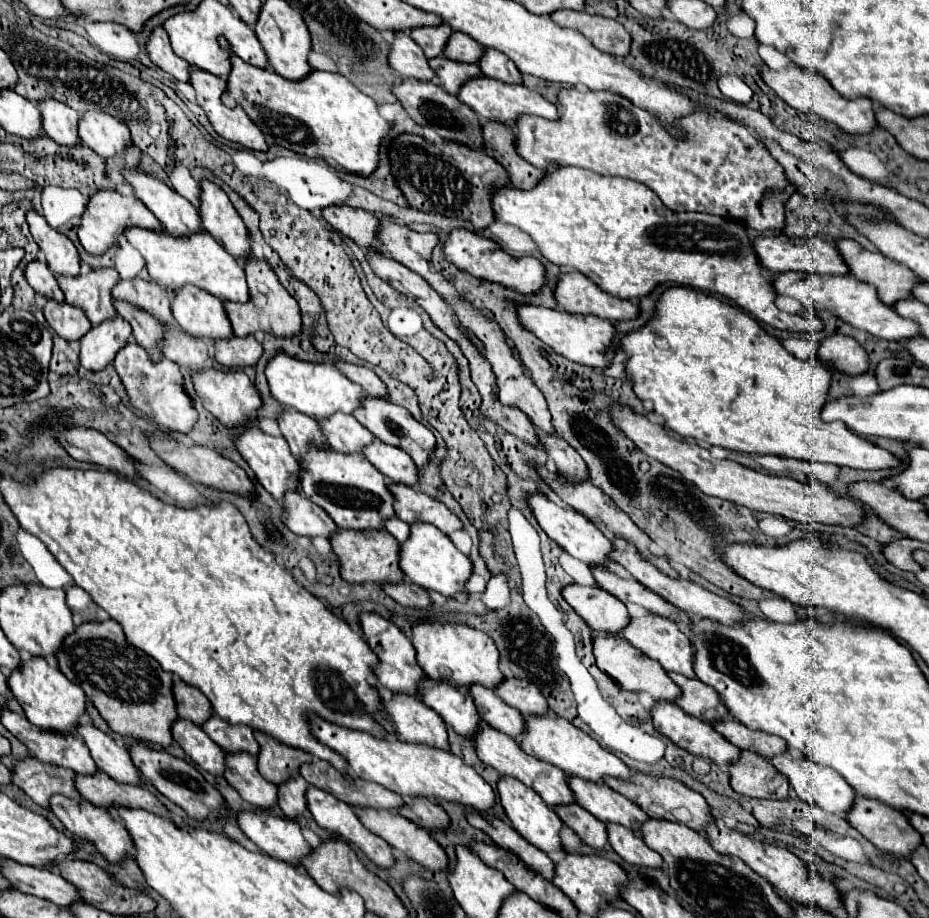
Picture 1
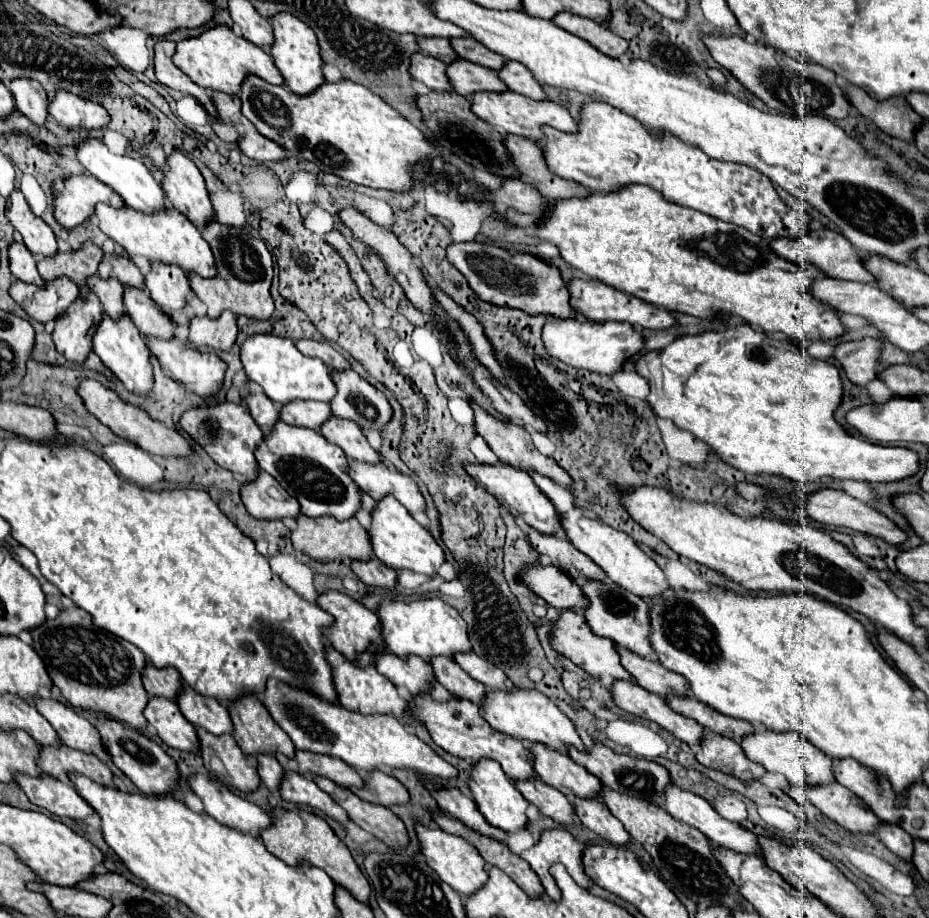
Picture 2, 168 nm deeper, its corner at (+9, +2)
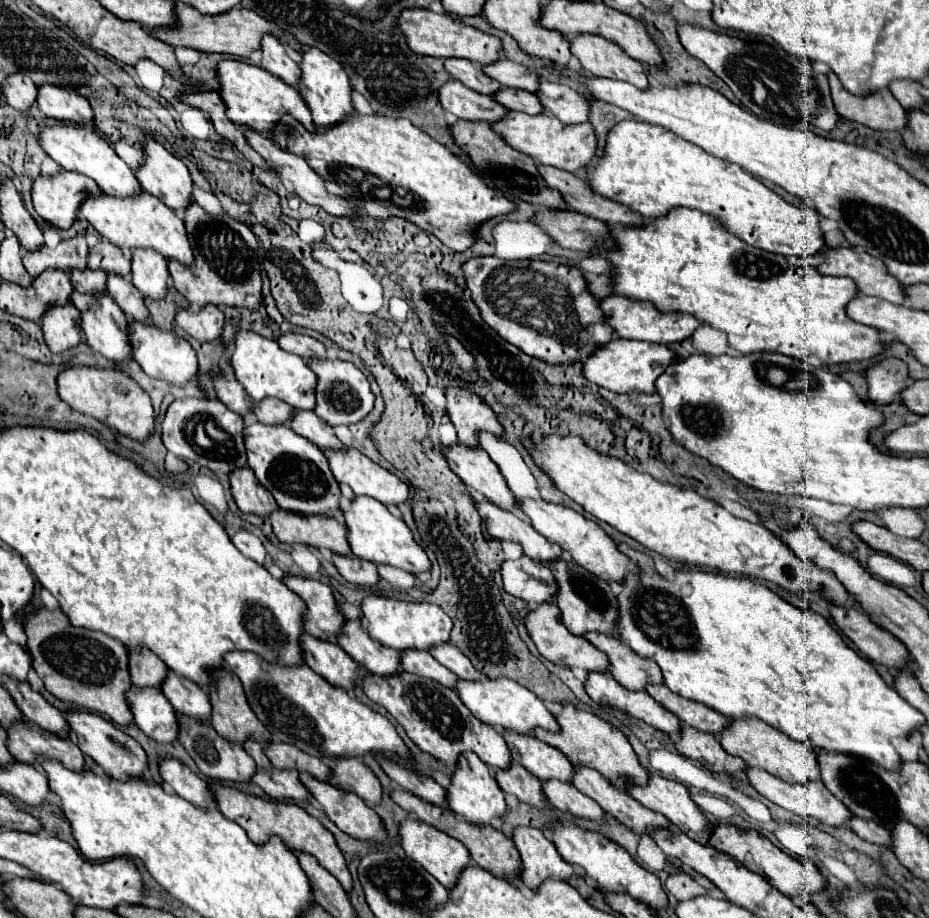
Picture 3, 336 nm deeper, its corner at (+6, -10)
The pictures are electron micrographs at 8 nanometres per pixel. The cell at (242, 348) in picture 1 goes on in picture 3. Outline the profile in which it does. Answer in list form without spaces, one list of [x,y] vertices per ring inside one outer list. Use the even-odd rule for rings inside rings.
[[[206,304],[200,310],[186,310],[178,308],[176,312],[176,324],[186,330],[190,336],[194,336],[200,342],[212,342],[220,336],[224,326],[224,314],[218,306]]]

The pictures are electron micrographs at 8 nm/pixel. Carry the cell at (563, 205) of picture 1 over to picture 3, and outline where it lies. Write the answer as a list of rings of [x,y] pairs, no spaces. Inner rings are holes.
[[[674,208],[660,220],[648,220],[642,228],[612,230],[618,250],[600,252],[614,264],[614,290],[622,296],[648,300],[662,312],[686,312],[700,322],[710,324],[728,334],[728,342],[740,354],[752,352],[780,352],[808,360],[816,356],[822,364],[850,364],[870,360],[886,350],[886,342],[872,326],[854,322],[846,314],[846,306],[856,298],[856,284],[852,278],[824,276],[810,264],[790,264],[784,256],[754,248],[734,236],[724,224],[706,212],[690,208]]]

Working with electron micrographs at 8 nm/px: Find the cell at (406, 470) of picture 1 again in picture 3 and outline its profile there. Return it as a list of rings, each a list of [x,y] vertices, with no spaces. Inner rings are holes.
[[[294,410],[288,426],[318,448],[344,448],[344,444],[334,436],[332,428],[310,410]]]

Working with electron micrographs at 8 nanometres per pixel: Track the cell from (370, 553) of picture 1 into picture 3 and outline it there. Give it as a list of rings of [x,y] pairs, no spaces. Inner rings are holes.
[[[274,510],[268,520],[274,528],[274,534],[284,544],[302,542],[318,548],[328,548],[336,554],[352,554],[348,548],[344,524],[336,522],[334,518],[322,514],[304,516],[286,510]]]

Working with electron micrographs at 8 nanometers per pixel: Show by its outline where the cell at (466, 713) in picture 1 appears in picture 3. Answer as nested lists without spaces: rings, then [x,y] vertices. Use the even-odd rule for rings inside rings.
[[[346,620],[340,634],[338,634],[338,646],[348,652],[358,664],[366,666],[368,672],[380,674],[380,676],[392,676],[400,670],[400,656],[392,648],[384,648],[376,640],[368,636],[368,632],[362,628],[362,620]]]

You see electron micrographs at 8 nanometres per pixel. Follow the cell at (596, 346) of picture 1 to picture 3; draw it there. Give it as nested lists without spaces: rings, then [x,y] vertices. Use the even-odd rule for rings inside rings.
[[[616,338],[610,344],[606,344],[602,350],[596,350],[584,362],[584,376],[590,382],[598,384],[600,388],[606,388],[618,394],[630,394],[634,390],[638,390],[640,394],[656,394],[654,382],[668,368],[672,360],[674,360],[674,350],[670,350],[668,346]]]

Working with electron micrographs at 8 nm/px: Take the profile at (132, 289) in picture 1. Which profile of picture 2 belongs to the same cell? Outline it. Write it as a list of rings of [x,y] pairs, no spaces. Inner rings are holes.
[[[103,258],[99,276],[103,280],[117,278],[123,286],[133,286],[133,288],[145,286],[145,276],[139,272],[139,268],[129,258]]]

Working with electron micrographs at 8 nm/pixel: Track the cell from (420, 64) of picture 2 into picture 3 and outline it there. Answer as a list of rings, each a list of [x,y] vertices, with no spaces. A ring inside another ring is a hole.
[[[450,80],[450,84],[444,84],[444,88],[440,88],[440,104],[446,112],[452,112],[456,118],[472,122],[498,122],[508,112],[492,96],[474,92],[458,80]]]

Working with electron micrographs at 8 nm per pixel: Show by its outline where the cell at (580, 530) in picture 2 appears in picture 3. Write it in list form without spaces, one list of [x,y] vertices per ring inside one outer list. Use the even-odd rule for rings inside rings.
[[[516,498],[518,502],[518,510],[530,520],[532,528],[536,532],[540,532],[542,536],[546,536],[548,540],[554,540],[562,550],[566,550],[582,568],[586,568],[588,572],[600,576],[606,574],[610,580],[620,582],[624,580],[624,576],[628,574],[628,564],[630,560],[616,550],[614,540],[592,520],[584,518],[582,514],[560,506],[560,504],[552,504],[546,500],[532,500],[532,498]]]

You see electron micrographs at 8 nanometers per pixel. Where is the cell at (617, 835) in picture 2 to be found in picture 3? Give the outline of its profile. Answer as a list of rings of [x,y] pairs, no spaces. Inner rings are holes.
[[[548,780],[542,784],[542,792],[546,800],[556,806],[562,812],[570,812],[580,818],[588,818],[594,822],[604,824],[604,812],[602,808],[582,794],[578,788],[574,788],[570,782],[560,782],[560,780]]]

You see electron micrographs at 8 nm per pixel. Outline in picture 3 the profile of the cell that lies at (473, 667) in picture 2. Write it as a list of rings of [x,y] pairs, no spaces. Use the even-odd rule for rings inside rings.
[[[438,644],[434,648],[430,648],[430,654],[442,664],[446,666],[448,670],[452,670],[458,678],[464,678],[464,680],[478,680],[482,678],[474,666],[468,662],[468,658],[452,644]]]

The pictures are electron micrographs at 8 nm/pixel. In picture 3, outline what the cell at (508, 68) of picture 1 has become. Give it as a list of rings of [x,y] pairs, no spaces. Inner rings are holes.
[[[540,82],[540,90],[536,94],[544,104],[544,112],[558,118],[562,124],[582,124],[588,122],[590,102],[584,94],[576,92],[566,84]]]

